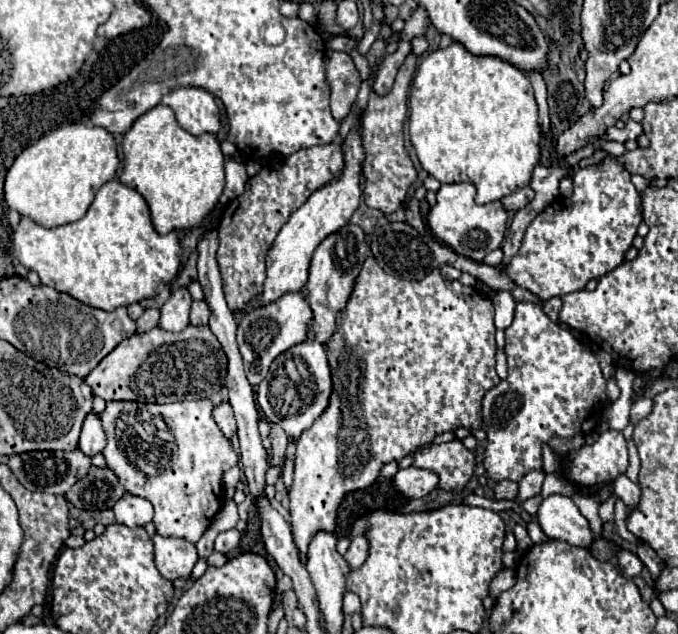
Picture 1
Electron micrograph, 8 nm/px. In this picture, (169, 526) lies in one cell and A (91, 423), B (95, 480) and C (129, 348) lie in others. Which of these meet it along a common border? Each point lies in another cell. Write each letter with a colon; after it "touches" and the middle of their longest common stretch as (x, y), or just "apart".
A: touches (104, 431)
B: touches (117, 478)
C: touches (156, 402)

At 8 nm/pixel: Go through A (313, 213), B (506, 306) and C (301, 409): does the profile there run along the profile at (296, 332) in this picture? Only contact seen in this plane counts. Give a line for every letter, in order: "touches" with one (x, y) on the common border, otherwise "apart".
A: touches (277, 298)
B: apart
C: touches (280, 354)

